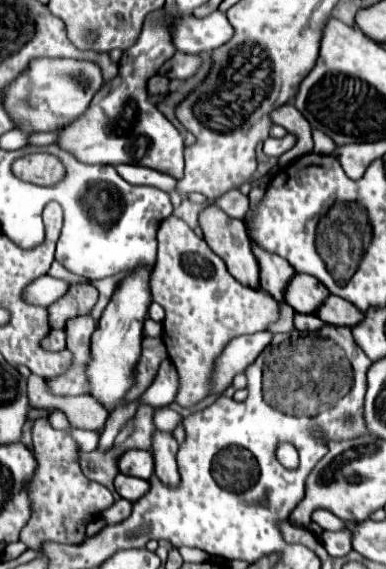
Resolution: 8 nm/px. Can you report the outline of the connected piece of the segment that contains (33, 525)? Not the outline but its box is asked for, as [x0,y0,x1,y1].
[20,417,112,549]

